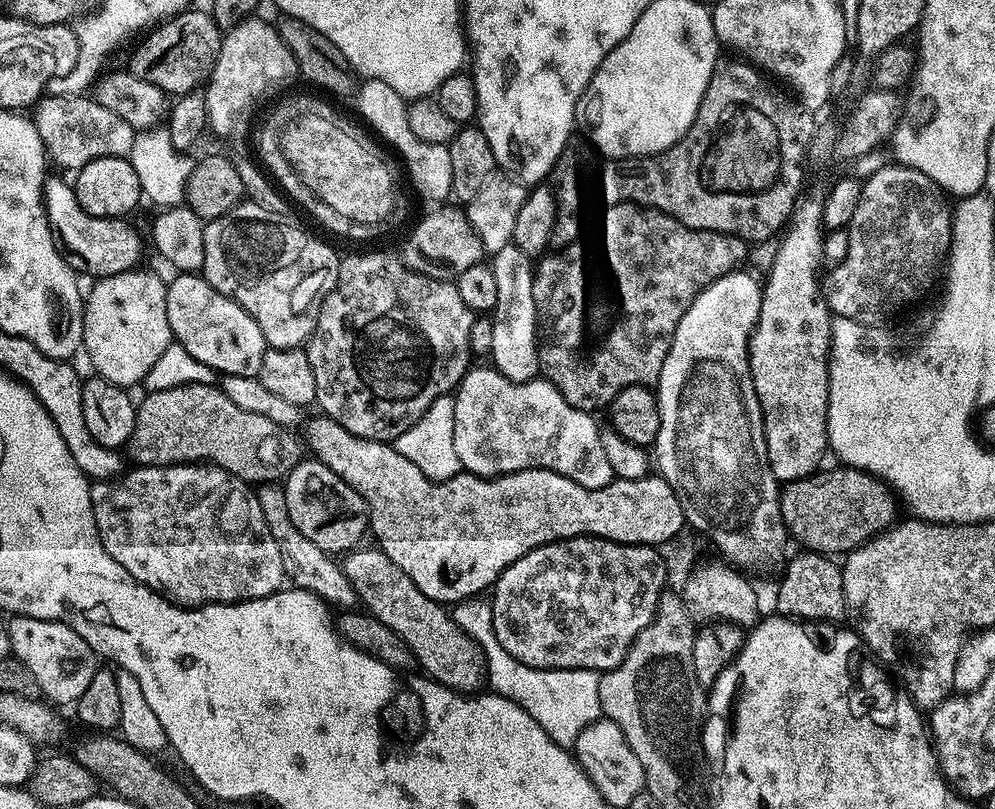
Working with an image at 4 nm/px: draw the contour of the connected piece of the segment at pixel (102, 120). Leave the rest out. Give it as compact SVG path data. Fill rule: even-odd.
M45 94L35 105L34 123L41 135L47 159L60 168L78 170L94 158L122 156L128 158L137 136L137 130L105 106L100 106L91 95L53 96Z

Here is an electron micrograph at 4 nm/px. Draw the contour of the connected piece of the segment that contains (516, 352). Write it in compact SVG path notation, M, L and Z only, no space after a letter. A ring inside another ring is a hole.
M508 243L491 257L490 267L498 286L498 302L490 313L492 319L492 360L497 372L516 384L537 379L540 371L540 350L536 331L536 307L532 293L534 260L531 255Z

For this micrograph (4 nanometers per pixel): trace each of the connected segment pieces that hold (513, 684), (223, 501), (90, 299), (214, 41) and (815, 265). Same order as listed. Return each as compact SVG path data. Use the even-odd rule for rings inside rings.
M473 598L462 600L450 612L451 618L463 632L470 634L480 643L484 652L486 680L497 697L512 700L517 708L532 719L540 727L541 732L553 740L557 748L571 749L575 745L578 734L586 730L595 720L601 719L598 686L601 673L590 670L546 670L531 668L518 662L498 642L492 629L492 606L487 599Z
M183 462L181 464L167 464L161 468L145 468L136 466L133 472L125 471L115 478L97 480L91 485L92 489L92 513L98 526L98 534L102 538L102 546L119 562L138 582L142 582L150 590L160 593L173 604L179 604L181 608L199 609L205 604L218 604L221 606L236 606L241 602L263 600L265 596L275 596L285 587L284 559L278 542L274 542L274 534L270 534L270 526L266 526L266 518L262 514L262 506L258 502L253 485L246 480L239 480L234 474L222 470L217 464L207 462Z
M133 270L98 278L85 295L83 318L82 350L87 354L93 370L99 377L123 388L143 383L150 367L158 362L158 357L172 344L172 331L166 315L167 283L152 272Z
M190 8L165 19L145 36L156 40L156 44L152 44L152 48L144 48L144 52L135 47L128 70L136 77L154 84L165 95L179 96L195 91L212 73L217 64L218 51L221 50L223 31L215 24L211 13ZM176 36L180 36L180 52L172 52L172 60L168 60L168 56L164 56L164 44L176 44ZM156 52L160 52L160 56L156 56ZM140 68L144 68L144 72L140 72ZM180 68L184 68L184 76L180 76Z
M810 205L800 224L794 224L768 281L763 281L760 321L749 345L752 377L764 407L764 437L768 440L770 466L781 482L811 476L823 465L820 463L824 451L827 453L830 448L828 358L834 315L824 297L821 277L816 277L825 259L821 207Z

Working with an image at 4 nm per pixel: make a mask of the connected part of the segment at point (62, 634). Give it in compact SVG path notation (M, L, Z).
M13 615L7 625L12 656L24 663L34 677L38 678L43 695L56 706L75 705L79 696L85 693L86 686L98 667L98 657L90 645L77 632L70 630L70 626L59 620Z

